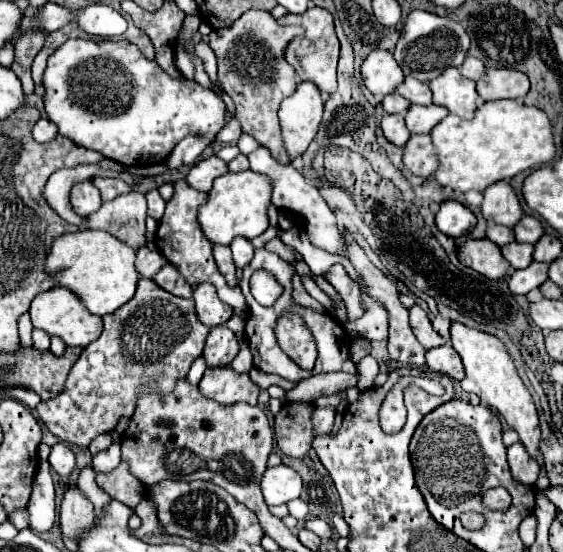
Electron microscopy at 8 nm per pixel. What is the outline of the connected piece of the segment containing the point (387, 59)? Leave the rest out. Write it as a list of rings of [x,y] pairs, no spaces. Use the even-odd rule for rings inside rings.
[[[375,50],[375,54],[369,54],[361,66],[363,84],[369,88],[375,96],[387,96],[395,92],[397,84],[403,80],[403,70],[395,62],[393,54],[387,50]]]

